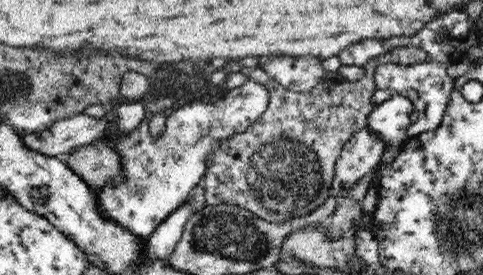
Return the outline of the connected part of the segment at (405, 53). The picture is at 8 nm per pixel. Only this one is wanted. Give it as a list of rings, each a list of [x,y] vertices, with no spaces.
[[[400,46],[368,60],[363,65],[364,75],[358,81],[328,76],[306,93],[296,93],[269,79],[269,104],[256,123],[242,133],[220,138],[218,149],[210,157],[203,181],[205,201],[210,205],[230,204],[250,210],[256,217],[270,223],[288,223],[288,220],[309,215],[329,199],[332,193],[334,171],[344,144],[354,133],[367,127],[366,120],[377,104],[372,104],[372,95],[377,89],[376,69],[382,64],[420,64],[430,60],[429,54],[418,46]]]

